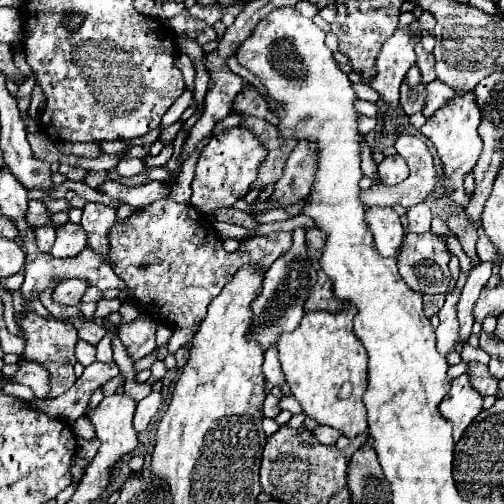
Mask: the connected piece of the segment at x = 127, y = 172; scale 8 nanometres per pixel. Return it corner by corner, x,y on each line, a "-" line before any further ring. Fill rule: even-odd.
138,158
124,160
124,162
120,162
120,164
116,166
116,172
118,172
120,176
134,176
134,174
138,174
138,172
142,172
142,170
144,170
144,166
142,166
142,160
138,160

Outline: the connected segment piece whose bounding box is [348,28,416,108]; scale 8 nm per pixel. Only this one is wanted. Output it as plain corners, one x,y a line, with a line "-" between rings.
400,28
382,46
376,58
376,70
378,70
376,76
364,78
354,71
348,74
351,82
362,82
372,86
388,102
390,108
400,108
398,90
408,68
414,64
416,64
416,54
414,54
414,42
410,40
410,30

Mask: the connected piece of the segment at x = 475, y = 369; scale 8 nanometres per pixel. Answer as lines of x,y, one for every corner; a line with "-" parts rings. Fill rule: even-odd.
468,362
468,376
472,388
482,396
496,396
498,394
498,380
490,376
488,368
480,362

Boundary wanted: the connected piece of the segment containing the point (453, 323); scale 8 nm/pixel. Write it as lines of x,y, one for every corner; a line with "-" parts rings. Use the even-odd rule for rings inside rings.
452,290
446,294
446,302
438,312
440,324
436,328
436,338
438,338
438,352
446,358
450,352
456,350
458,340
460,340
460,324
456,318
456,304
460,298
460,290

